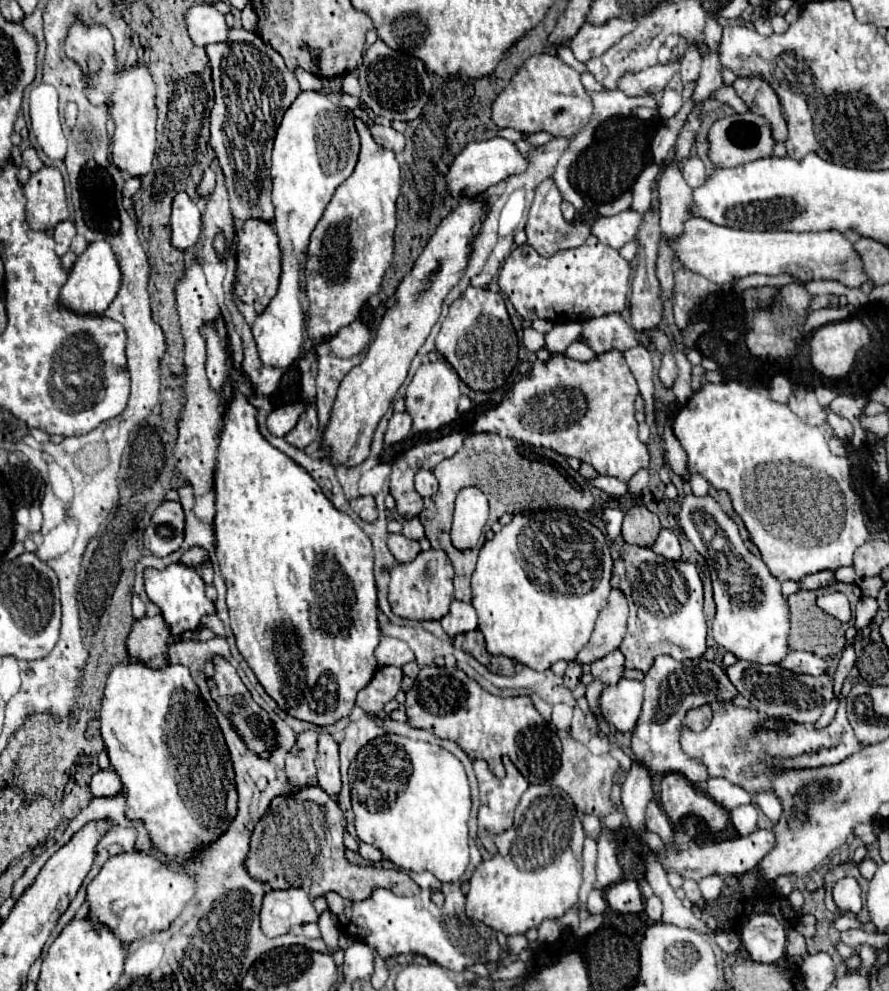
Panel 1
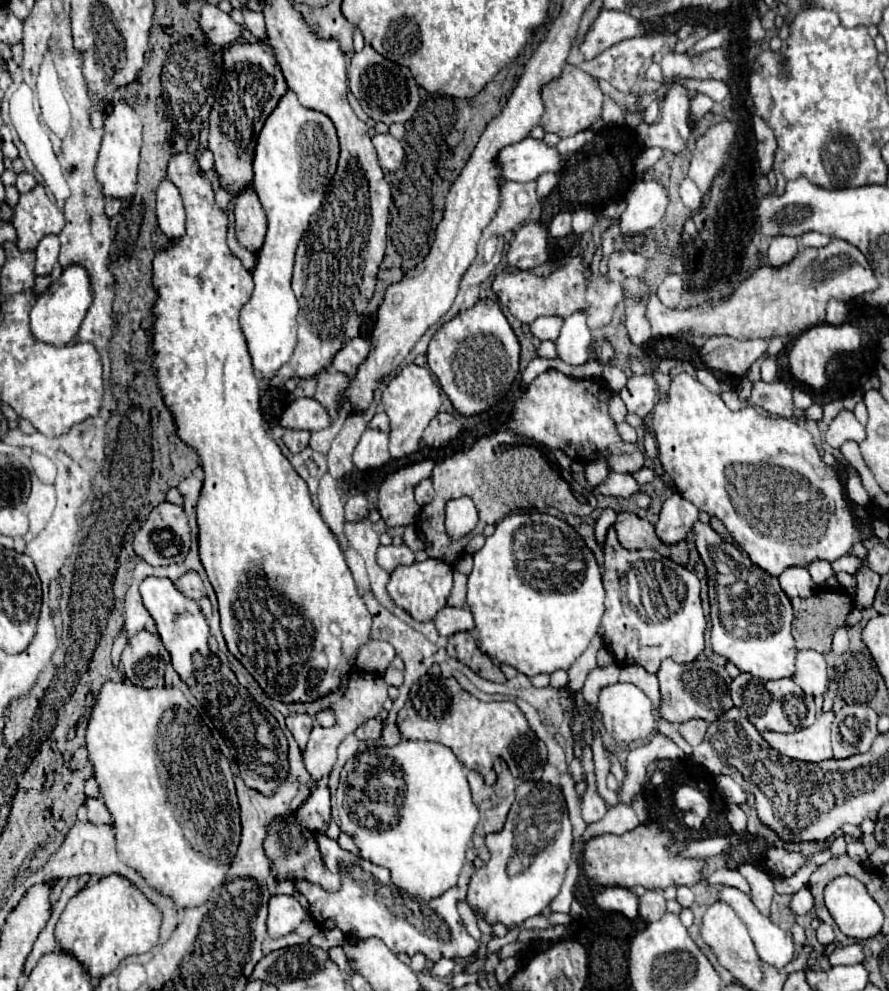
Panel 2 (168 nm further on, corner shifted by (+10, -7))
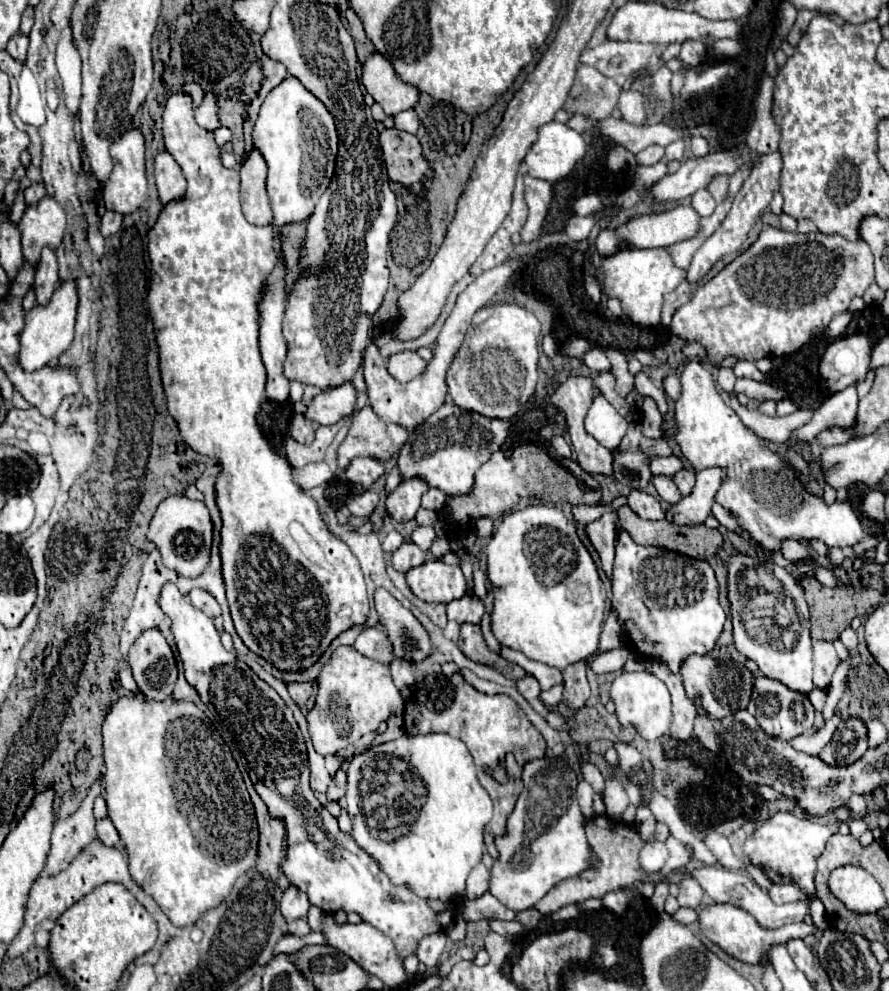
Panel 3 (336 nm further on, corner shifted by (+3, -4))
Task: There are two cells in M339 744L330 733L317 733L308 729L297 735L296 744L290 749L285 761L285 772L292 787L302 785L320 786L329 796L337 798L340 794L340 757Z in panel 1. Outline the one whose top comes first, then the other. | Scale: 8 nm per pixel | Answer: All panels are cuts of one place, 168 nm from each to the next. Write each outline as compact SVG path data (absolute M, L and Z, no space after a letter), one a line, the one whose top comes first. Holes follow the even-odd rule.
M308 729L297 735L296 744L290 749L285 761L285 772L292 787L317 785L315 759L319 733Z
M319 733L315 767L317 785L329 796L337 798L340 794L340 757L339 744L330 733Z

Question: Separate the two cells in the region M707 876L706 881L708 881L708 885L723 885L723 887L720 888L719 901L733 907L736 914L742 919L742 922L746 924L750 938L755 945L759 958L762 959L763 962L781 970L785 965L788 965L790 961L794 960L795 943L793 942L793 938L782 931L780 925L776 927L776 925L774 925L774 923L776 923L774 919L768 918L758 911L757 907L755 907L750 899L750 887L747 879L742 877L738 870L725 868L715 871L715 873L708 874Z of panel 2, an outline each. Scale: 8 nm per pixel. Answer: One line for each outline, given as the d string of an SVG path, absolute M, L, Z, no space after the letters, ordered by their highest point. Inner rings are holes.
M729 868L720 869L719 871L715 871L715 873L711 873L707 875L706 881L708 881L708 885L723 885L723 886L731 886L739 889L739 891L743 891L743 893L750 894L750 887L748 885L747 879L742 877L738 870L732 870Z
M723 886L720 888L719 901L733 907L742 922L746 924L750 938L763 962L781 970L794 960L793 938L782 931L780 925L776 927L774 919L762 915L752 903L749 894L735 887Z

